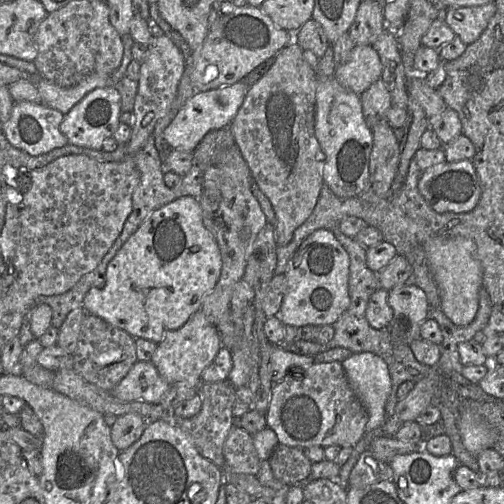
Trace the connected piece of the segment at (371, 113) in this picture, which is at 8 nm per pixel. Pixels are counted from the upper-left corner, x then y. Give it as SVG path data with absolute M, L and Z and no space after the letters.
M381 78L373 82L360 94L360 97L364 118L369 127L386 120L387 111L393 103L390 93Z

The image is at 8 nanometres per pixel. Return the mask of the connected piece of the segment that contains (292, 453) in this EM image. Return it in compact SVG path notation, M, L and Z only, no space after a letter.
M279 443L273 450L268 462L274 477L286 486L300 485L303 482L309 482L307 479L311 472L312 462L304 455L303 449L301 448Z

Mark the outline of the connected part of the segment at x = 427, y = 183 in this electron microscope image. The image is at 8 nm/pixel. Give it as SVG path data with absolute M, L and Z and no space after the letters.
M472 160L434 165L423 171L418 190L427 204L438 213L465 213L475 208L480 198L480 185Z

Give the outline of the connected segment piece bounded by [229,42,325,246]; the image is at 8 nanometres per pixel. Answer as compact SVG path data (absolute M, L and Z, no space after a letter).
M291 42L275 57L270 69L246 93L243 104L229 128L235 145L245 159L254 182L270 200L276 215L275 241L277 246L287 245L293 233L313 212L324 184L322 164L325 161L315 137L315 106L318 78L303 58L303 49Z

